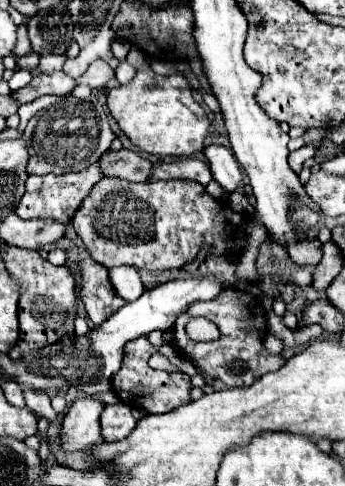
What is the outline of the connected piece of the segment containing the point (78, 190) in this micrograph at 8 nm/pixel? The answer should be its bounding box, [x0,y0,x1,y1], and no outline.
[16,163,104,225]

